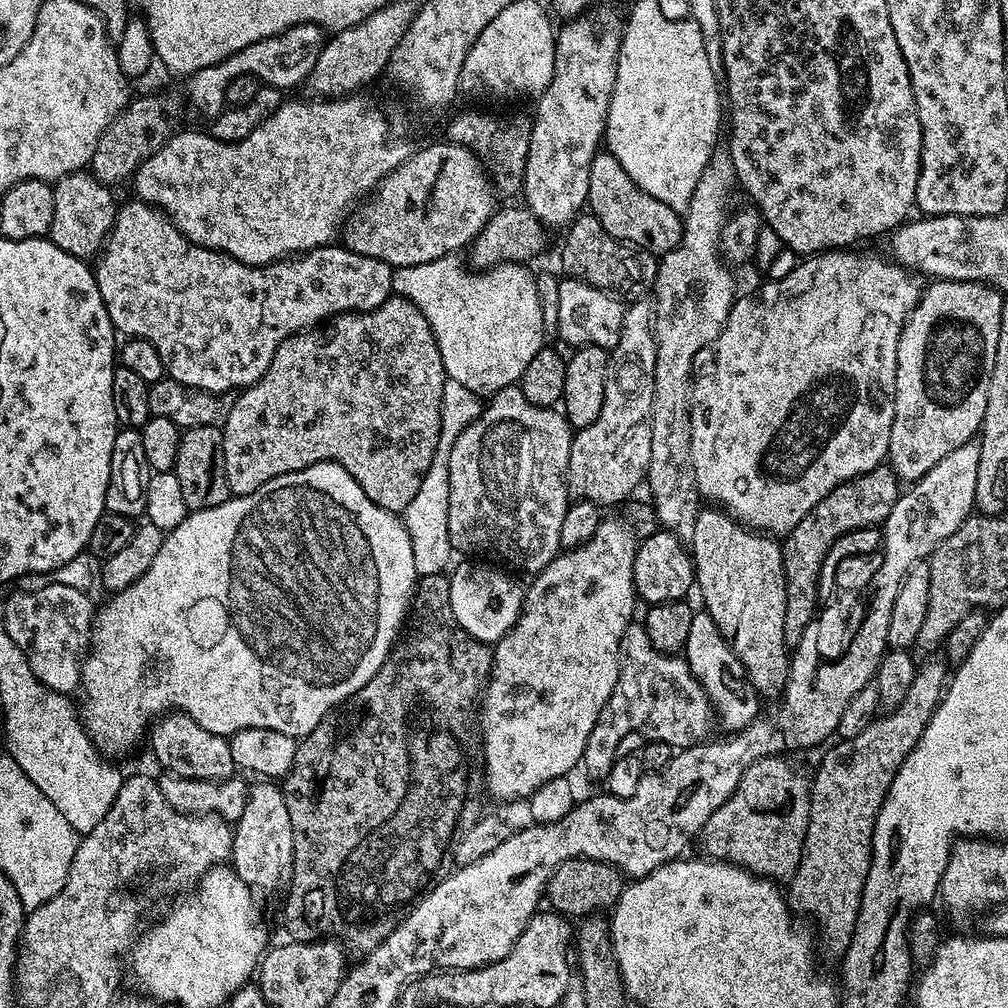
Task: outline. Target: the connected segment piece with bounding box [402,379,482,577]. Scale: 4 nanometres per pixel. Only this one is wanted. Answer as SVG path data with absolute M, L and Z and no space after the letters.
M445 379L442 386L442 422L440 423L438 450L434 454L434 462L430 462L430 470L426 470L426 474L422 478L422 486L418 486L418 494L414 494L410 506L406 506L402 513L404 529L408 532L410 546L414 550L414 570L417 577L444 572L453 563L454 549L450 542L450 530L448 529L450 450L454 446L458 434L462 434L462 430L466 430L466 426L473 424L480 416L481 411L482 400L474 390L466 390L466 386L462 386L462 382Z

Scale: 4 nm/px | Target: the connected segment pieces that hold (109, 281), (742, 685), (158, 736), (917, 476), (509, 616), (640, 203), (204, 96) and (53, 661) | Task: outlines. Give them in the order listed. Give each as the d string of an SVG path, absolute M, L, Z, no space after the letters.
M132 198L129 204L121 203L117 207L116 221L99 260L100 265L95 265L94 275L98 290L102 294L102 302L112 319L112 327L116 329L117 333L123 334L125 337L150 342L154 346L154 350L158 350L158 358L162 358L165 373L171 379L182 382L191 388L201 388L207 392L247 390L251 384L259 382L264 371L270 366L278 346L286 338L290 338L296 332L303 332L319 325L331 317L339 316L341 312L372 312L374 309L380 308L382 302L386 302L388 297L393 295L392 273L394 269L391 264L382 262L378 258L370 258L366 254L351 252L349 248L343 246L325 246L323 248L311 248L309 252L301 252L291 258L275 260L272 264L257 264L255 266L243 264L240 260L235 260L233 256L225 256L222 252L203 248L201 244L193 244L176 229L175 224L159 208L154 208L151 204L146 204L139 198Z
M693 611L690 634L686 634L686 646L682 655L688 661L692 676L708 695L708 702L718 717L718 724L725 728L725 733L741 731L757 720L762 712L761 697L748 679L748 671L734 654L728 639L718 630L718 626L714 626L714 618L710 618L708 612Z
M179 710L159 717L151 725L151 736L152 748L160 759L161 769L173 772L176 776L195 780L231 780L237 771L228 740L218 734L210 734L210 730L202 730L194 718Z
M933 279L929 284L932 285L923 289L919 304L908 315L898 342L894 422L886 460L901 482L920 480L950 450L958 450L979 433L986 414L990 370L994 370L994 350L998 350L1002 306L1006 303L997 289L975 280Z
M488 562L468 563L472 564L457 563L451 569L450 606L454 610L454 618L471 636L492 646L516 625L516 619L520 617L520 606L524 603L524 592L507 576L507 571Z
M607 150L597 151L592 160L586 208L591 216L602 222L602 230L606 230L606 234L621 240L623 244L646 250L657 258L680 245L684 233L681 213L637 188L634 178L622 170L622 162L618 162L618 158Z
M296 24L278 36L262 38L230 54L230 58L214 66L206 66L187 77L188 104L200 116L208 116L207 118L219 116L226 107L224 102L226 86L239 76L253 76L260 80L261 85L281 90L292 88L295 84L303 85L310 70L314 70L314 62L318 62L318 54L323 50L325 43L325 33L318 24Z
M42 586L42 590L25 592L17 590L6 596L5 624L10 638L24 651L28 657L30 670L40 679L50 691L72 694L81 687L80 666L89 651L92 638L92 621L94 619L94 604L92 608L91 595L82 590L74 590L74 586Z

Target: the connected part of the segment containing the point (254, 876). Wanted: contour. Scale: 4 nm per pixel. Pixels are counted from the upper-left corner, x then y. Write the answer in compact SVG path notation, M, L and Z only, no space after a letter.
M260 778L255 782L257 784L253 783L248 790L246 810L242 810L242 818L234 824L230 864L235 868L236 876L257 893L272 892L275 888L284 890L292 883L294 846L284 790L279 783L268 778Z

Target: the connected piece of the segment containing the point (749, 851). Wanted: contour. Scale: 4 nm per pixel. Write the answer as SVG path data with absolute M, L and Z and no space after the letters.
M779 754L754 762L742 774L734 792L710 814L698 833L705 857L735 864L773 882L791 880L800 865L808 829L810 784L783 758Z

